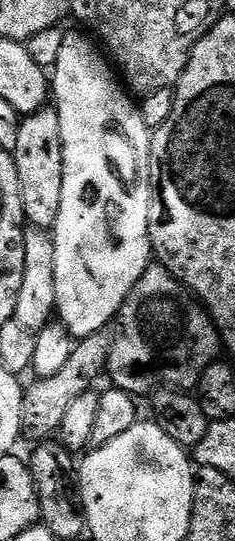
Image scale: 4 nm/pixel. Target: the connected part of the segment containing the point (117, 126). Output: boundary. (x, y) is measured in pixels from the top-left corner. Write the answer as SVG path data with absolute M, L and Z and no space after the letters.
M63 28L47 29L38 31L26 42L30 51L30 59L34 63L51 67L55 63L50 85L52 88L52 99L56 104L59 115L59 126L62 127L63 141L63 167L62 167L62 207L58 207L58 219L51 230L52 242L54 243L54 287L56 288L56 311L59 320L71 332L73 337L89 337L98 331L109 328L117 320L120 309L124 306L124 300L130 295L134 283L142 279L142 275L148 270L149 265L154 261L154 246L148 234L148 224L150 223L150 211L154 207L154 169L151 164L140 165L133 149L138 149L140 156L147 158L151 154L152 130L146 127L146 121L142 118L140 105L133 102L133 96L125 89L119 81L117 74L112 70L111 62L105 54L90 41L85 34L70 33L64 38Z

